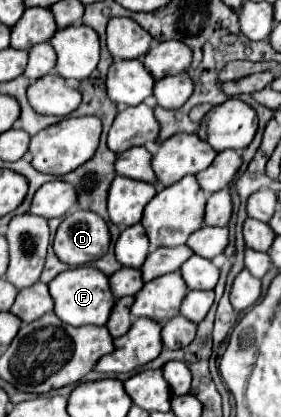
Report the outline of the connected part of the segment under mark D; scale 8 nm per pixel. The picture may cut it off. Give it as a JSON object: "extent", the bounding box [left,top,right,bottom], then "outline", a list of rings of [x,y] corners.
{"extent":[53,210,109,266],"outline":[[[77,210],[59,224],[53,250],[61,262],[81,266],[101,258],[109,248],[109,240],[109,228],[103,218],[87,210]]]}

